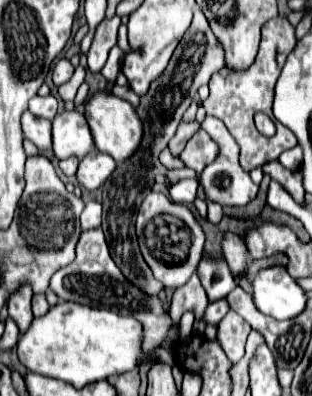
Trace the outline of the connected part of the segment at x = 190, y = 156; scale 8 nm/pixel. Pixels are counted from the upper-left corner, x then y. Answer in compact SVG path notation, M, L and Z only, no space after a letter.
M200 129L200 133L196 133L196 137L192 137L192 141L186 143L184 153L180 155L180 161L186 167L192 167L192 169L196 169L196 173L200 173L200 169L204 169L204 165L212 163L216 159L216 155L218 155L216 141L212 141L210 135L204 133L204 129Z

